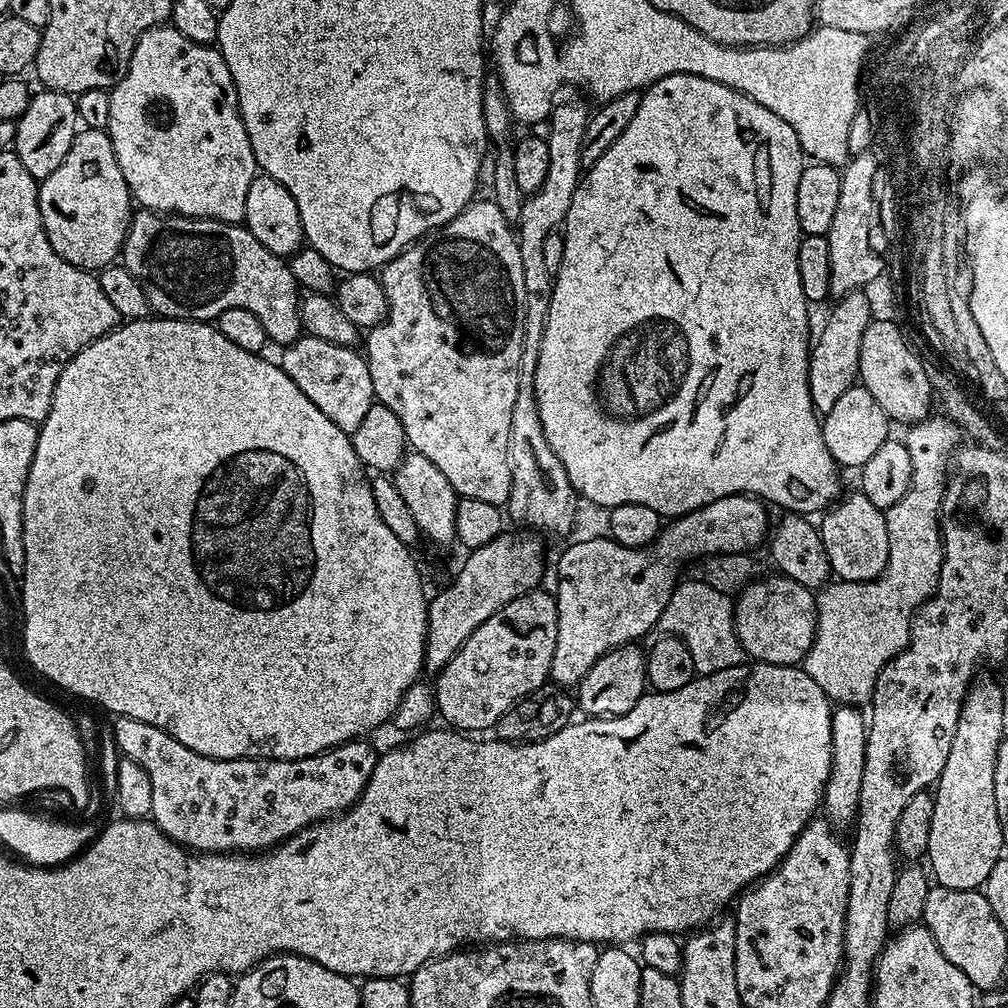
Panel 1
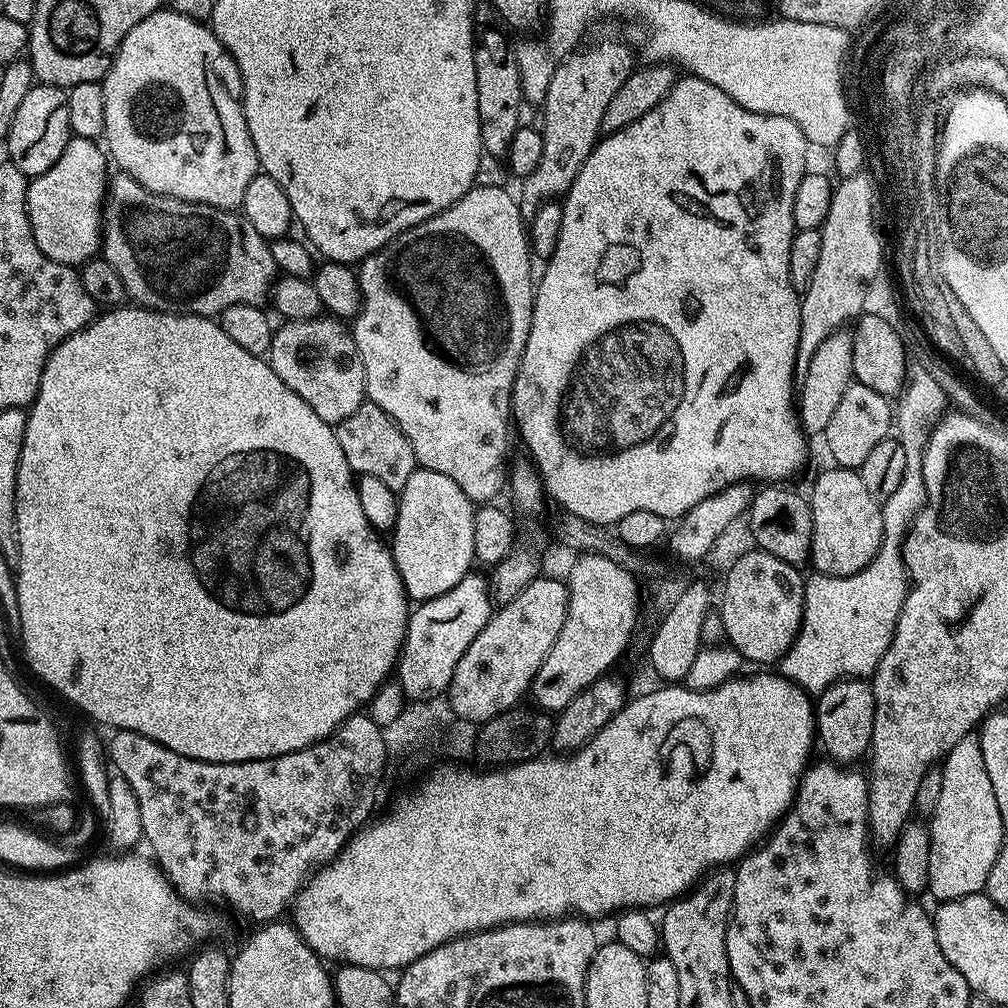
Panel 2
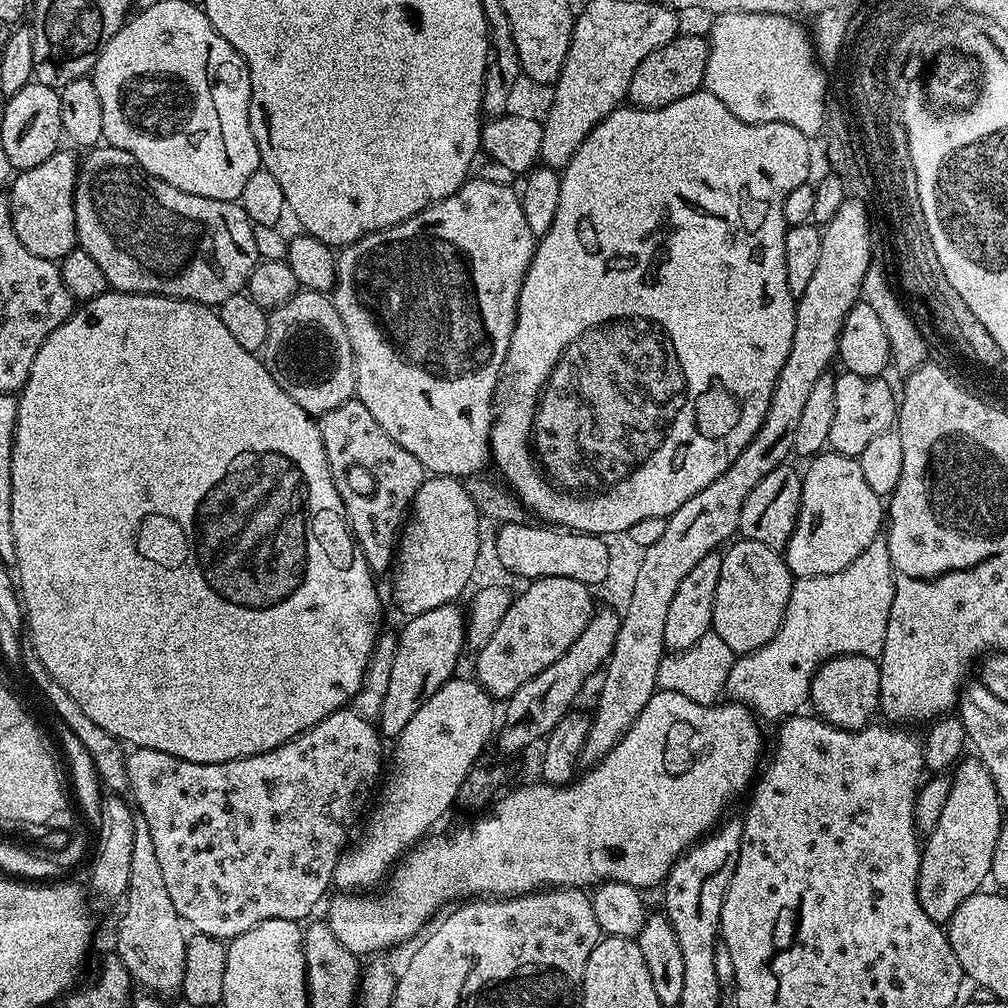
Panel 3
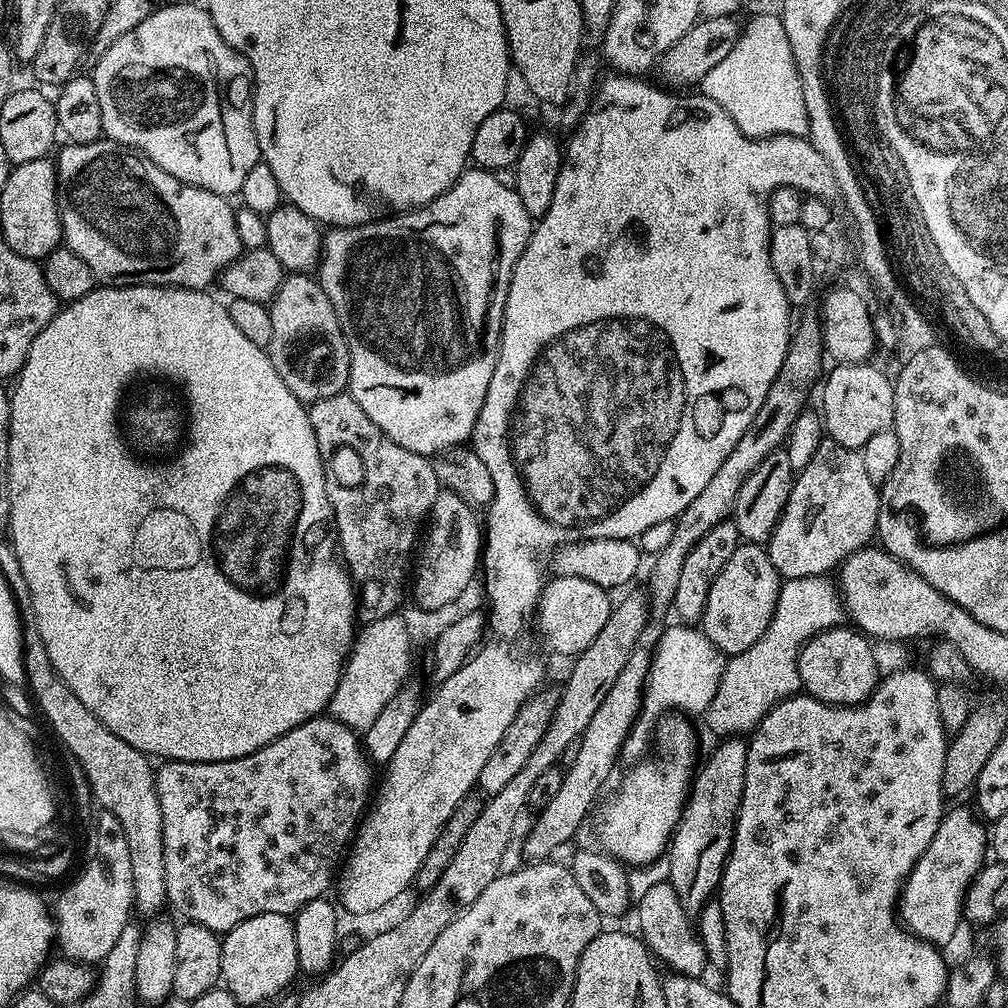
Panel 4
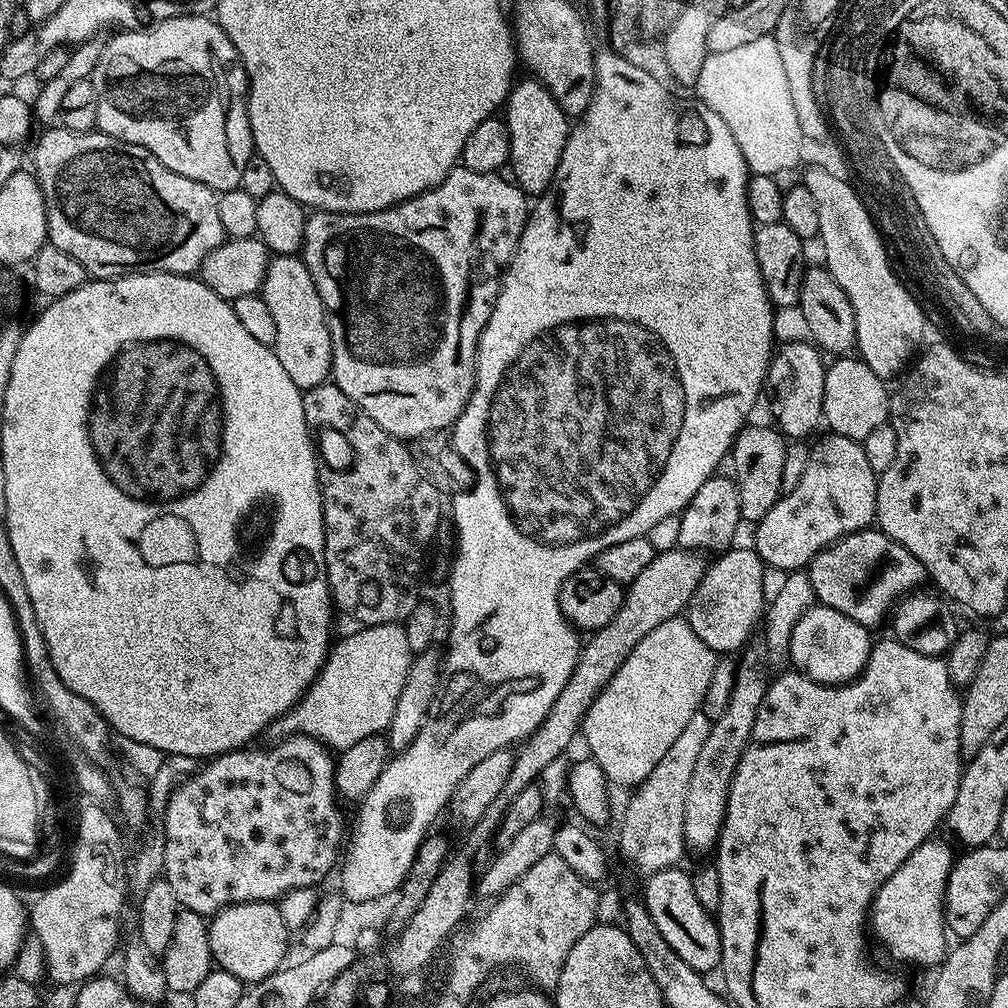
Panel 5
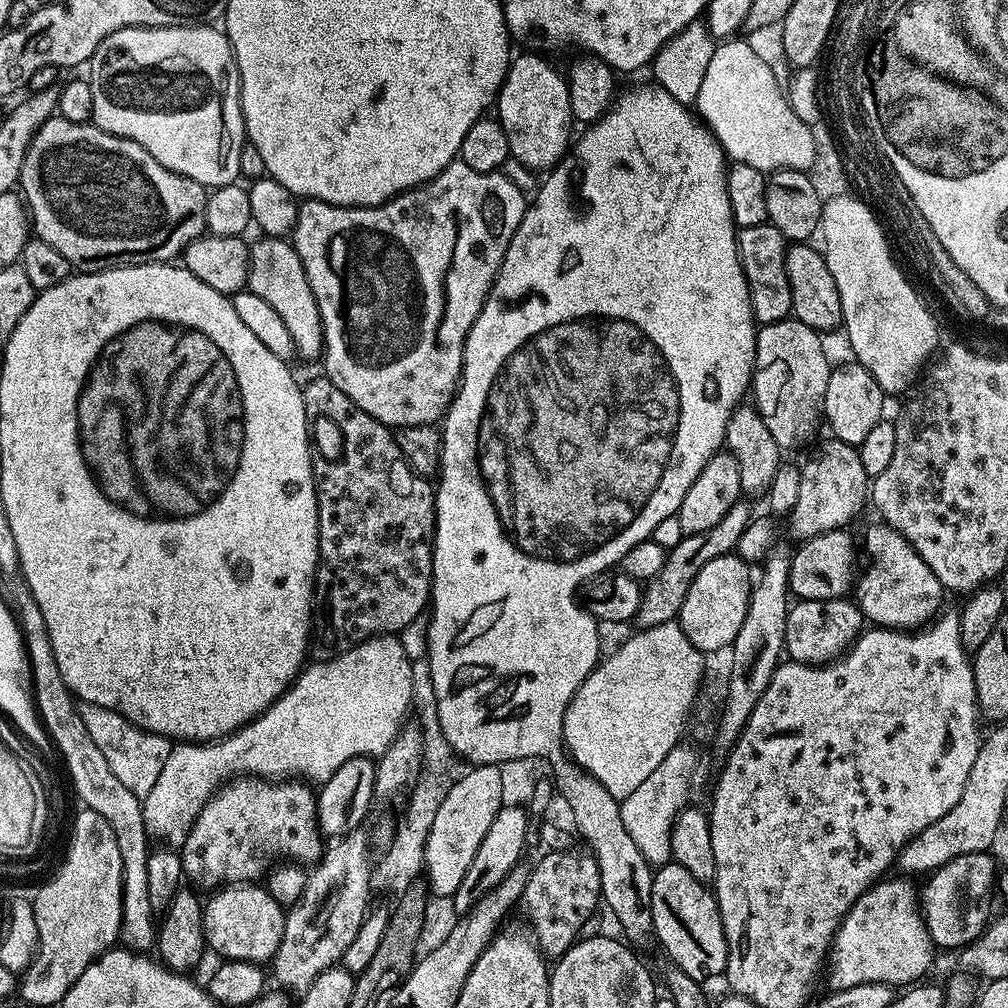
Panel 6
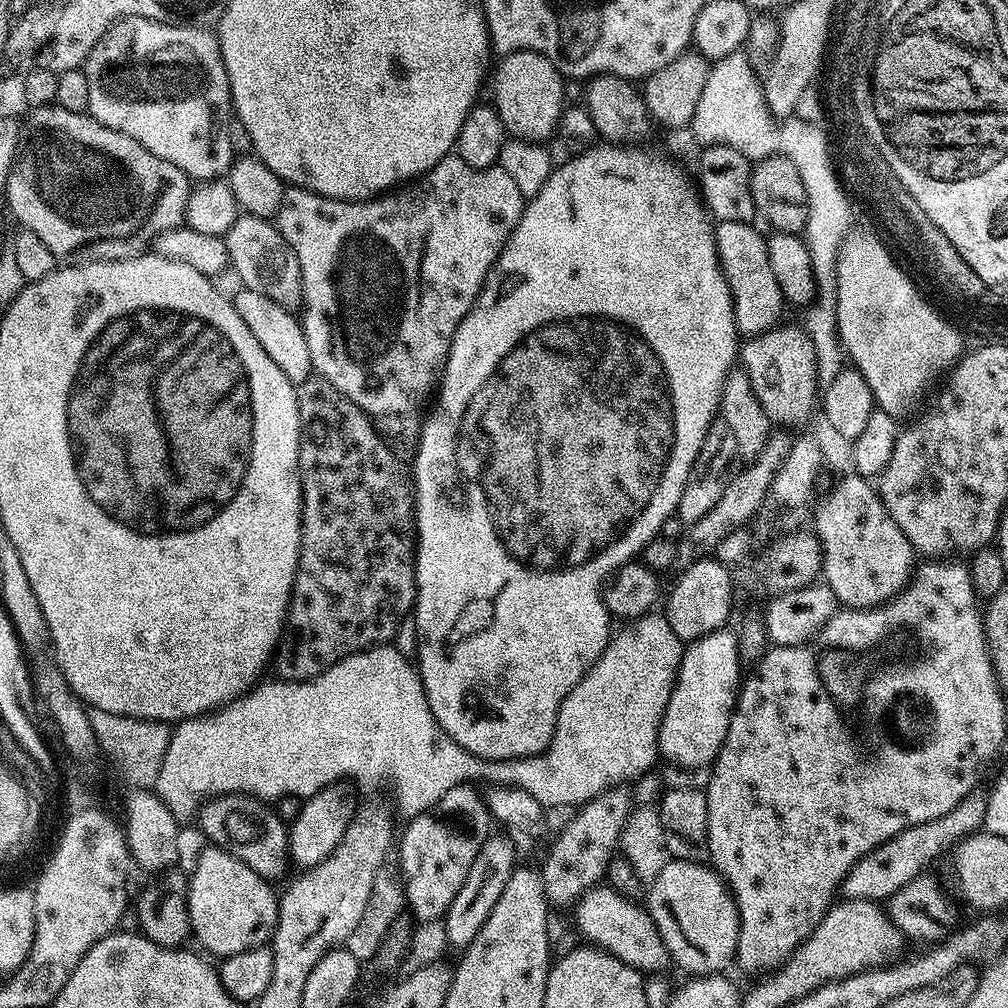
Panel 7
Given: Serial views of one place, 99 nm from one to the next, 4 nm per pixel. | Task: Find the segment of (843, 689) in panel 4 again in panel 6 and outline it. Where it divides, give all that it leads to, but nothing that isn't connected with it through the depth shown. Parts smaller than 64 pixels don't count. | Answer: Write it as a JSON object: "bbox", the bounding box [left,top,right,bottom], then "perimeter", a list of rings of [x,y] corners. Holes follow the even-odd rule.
{"bbox":[784,599,865,664],"perimeter":[[[851,599],[796,600],[788,609],[784,651],[800,664],[826,664],[848,651],[865,624],[860,607]]]}

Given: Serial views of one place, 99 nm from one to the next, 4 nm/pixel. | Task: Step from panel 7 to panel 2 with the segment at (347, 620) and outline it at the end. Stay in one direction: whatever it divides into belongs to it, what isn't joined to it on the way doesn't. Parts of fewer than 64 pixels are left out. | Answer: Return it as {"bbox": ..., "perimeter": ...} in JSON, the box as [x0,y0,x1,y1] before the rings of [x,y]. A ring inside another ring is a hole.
{"bbox":[335,402,418,494],"perimeter":[[[366,402],[350,414],[343,422],[335,425],[338,446],[342,446],[342,454],[346,454],[346,462],[353,473],[360,476],[373,476],[381,482],[386,482],[390,490],[399,494],[406,486],[410,476],[414,474],[418,465],[416,455],[402,430],[382,410],[382,406]]]}

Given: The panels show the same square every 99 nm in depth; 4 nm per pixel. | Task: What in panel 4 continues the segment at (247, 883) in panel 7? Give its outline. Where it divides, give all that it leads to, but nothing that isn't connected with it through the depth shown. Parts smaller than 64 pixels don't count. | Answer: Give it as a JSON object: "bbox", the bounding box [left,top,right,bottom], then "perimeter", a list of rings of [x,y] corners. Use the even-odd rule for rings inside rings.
{"bbox":[220,914,300,1005],"perimeter":[[[258,914],[254,918],[246,918],[246,922],[238,922],[238,926],[223,933],[220,945],[220,975],[237,1005],[271,1001],[279,997],[285,991],[283,988],[298,976],[300,963],[294,942],[294,926],[292,920],[282,914]]]}

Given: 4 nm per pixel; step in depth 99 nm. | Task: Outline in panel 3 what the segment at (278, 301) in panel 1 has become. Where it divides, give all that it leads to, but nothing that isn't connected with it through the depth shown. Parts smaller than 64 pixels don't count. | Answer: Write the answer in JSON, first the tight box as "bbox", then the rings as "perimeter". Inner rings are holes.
{"bbox":[74,146,260,306],"perimeter":[[[97,146],[79,161],[74,194],[74,218],[78,246],[98,262],[113,292],[133,292],[139,296],[173,296],[218,306],[248,287],[250,274],[260,263],[254,243],[254,225],[239,202],[202,198],[186,194],[170,182],[162,182],[140,167],[126,150]]]}

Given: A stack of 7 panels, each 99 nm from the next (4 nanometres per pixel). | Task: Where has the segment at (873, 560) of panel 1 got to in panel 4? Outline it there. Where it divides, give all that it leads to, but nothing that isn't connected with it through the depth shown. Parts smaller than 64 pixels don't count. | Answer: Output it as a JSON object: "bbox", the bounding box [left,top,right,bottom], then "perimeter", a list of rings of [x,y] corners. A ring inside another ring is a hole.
{"bbox":[766,438,880,580],"perimeter":[[[825,438],[818,446],[814,458],[799,469],[793,479],[790,498],[784,507],[784,513],[766,542],[770,562],[780,572],[784,580],[806,578],[807,576],[828,576],[839,569],[840,563],[860,548],[867,548],[877,535],[876,523],[880,509],[880,488],[870,482],[866,475],[866,465],[862,463],[862,454],[855,448],[847,448],[838,442]]]}

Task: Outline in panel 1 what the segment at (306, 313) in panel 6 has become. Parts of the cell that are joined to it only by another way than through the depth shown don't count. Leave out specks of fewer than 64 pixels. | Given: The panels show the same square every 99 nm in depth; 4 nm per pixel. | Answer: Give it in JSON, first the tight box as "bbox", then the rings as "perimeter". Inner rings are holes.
{"bbox":[278,334,376,434],"perimeter":[[[301,334],[281,352],[284,353],[278,357],[280,369],[292,379],[294,386],[298,386],[298,390],[302,390],[302,394],[306,394],[306,398],[310,398],[334,426],[349,434],[358,430],[362,418],[366,418],[376,400],[367,359],[361,353],[359,356],[356,348],[334,346],[334,342],[307,334]]]}

